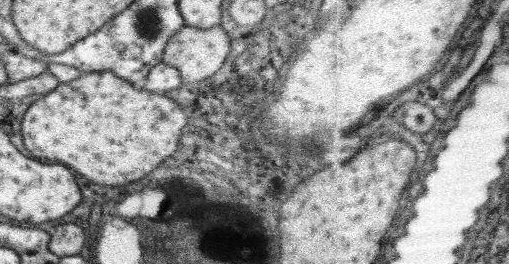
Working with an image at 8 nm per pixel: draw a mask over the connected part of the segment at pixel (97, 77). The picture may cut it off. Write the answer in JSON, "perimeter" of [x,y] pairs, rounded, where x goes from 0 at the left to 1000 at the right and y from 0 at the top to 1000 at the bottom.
{"perimeter":[[[161,273],[134,314],[116,311],[104,345],[63,390],[45,451],[45,542],[67,602],[94,602],[145,633],[157,663],[193,701],[244,701],[279,678],[326,595],[346,580],[354,549],[354,496],[365,481],[365,436],[338,375],[283,345],[283,333],[263,337],[253,307],[220,273]]]}

